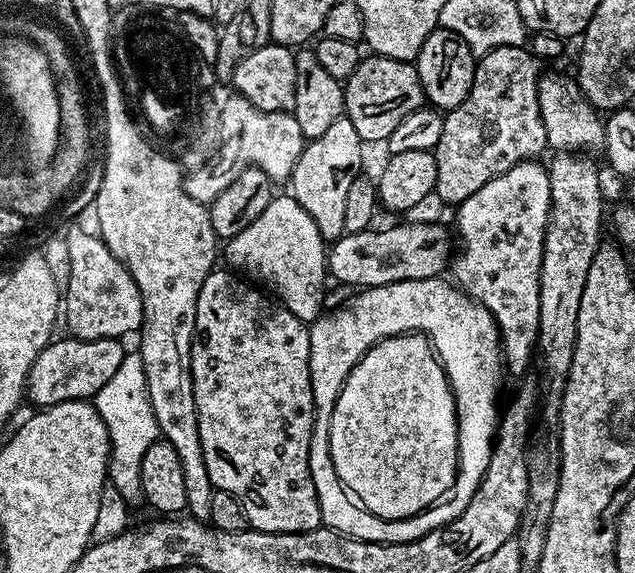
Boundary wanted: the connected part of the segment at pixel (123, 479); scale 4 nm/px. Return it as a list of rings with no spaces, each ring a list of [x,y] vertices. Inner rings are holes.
[[[138,353],[125,354],[122,365],[118,365],[118,373],[98,389],[94,396],[94,406],[102,421],[106,421],[106,429],[110,437],[110,453],[108,454],[108,482],[118,489],[118,493],[128,505],[144,503],[144,490],[142,489],[142,457],[150,445],[154,445],[161,438],[158,421],[154,421],[154,409],[150,409],[150,397],[146,393],[146,373],[142,369],[142,357]]]

